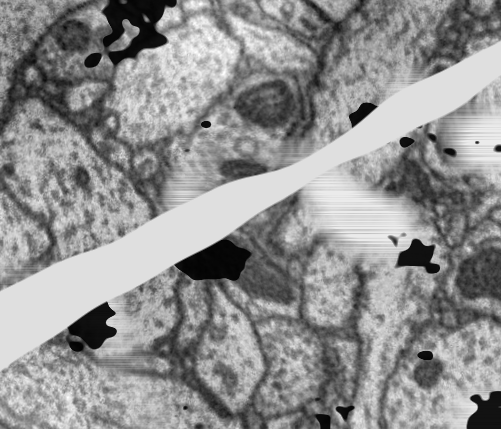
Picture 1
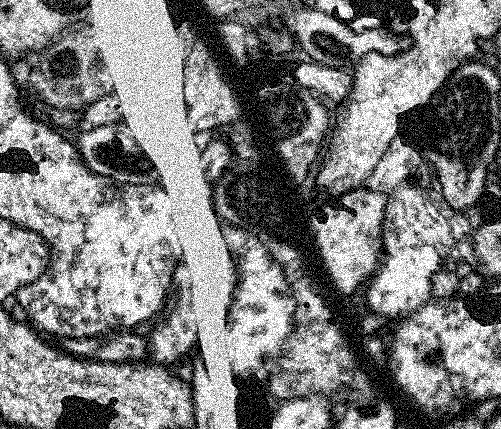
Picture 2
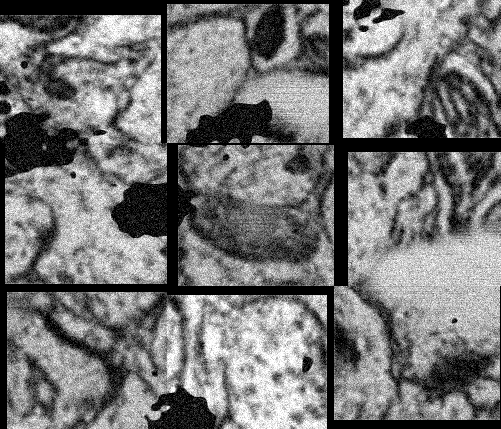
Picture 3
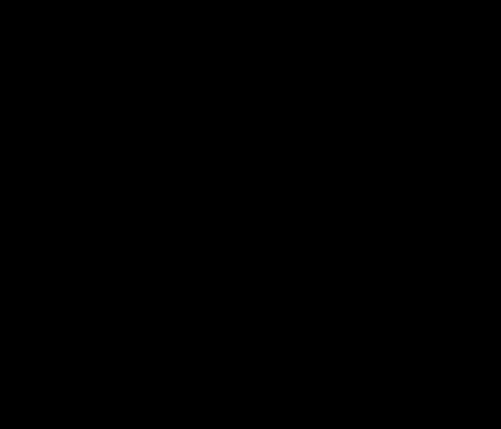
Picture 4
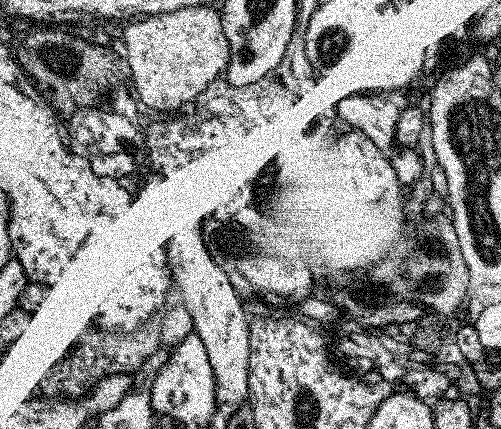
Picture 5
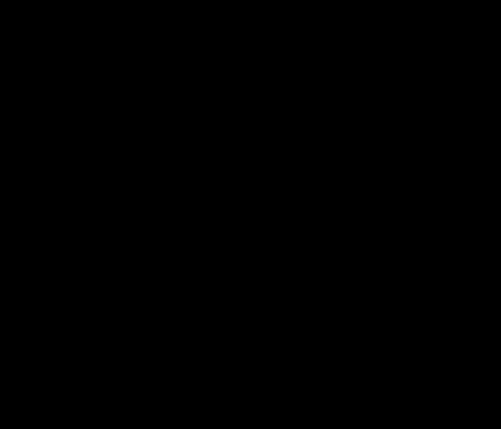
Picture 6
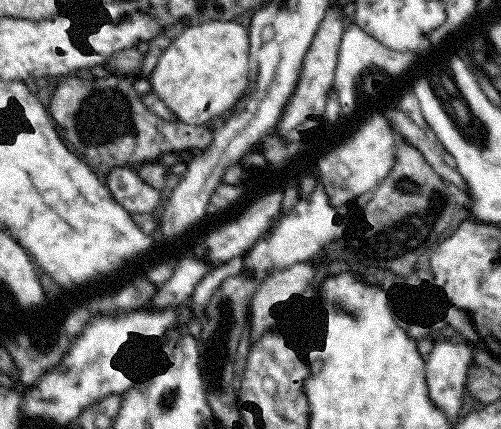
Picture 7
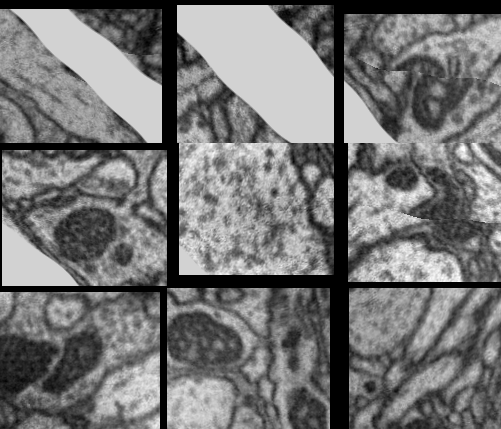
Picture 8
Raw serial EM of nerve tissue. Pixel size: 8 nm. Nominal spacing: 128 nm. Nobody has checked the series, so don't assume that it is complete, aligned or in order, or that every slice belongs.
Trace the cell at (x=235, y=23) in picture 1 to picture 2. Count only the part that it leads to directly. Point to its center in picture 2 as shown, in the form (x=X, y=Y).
(x=336, y=83)

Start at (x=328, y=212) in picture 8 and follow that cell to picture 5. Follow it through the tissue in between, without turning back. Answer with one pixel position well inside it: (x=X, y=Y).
(x=454, y=422)

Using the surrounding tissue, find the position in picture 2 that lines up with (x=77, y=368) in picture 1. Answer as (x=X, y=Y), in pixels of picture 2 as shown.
(x=39, y=348)

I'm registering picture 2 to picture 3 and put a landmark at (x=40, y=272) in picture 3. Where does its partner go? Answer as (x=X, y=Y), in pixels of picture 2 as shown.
(x=31, y=293)

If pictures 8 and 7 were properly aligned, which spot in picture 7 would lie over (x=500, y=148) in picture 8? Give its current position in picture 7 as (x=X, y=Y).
(x=487, y=157)

